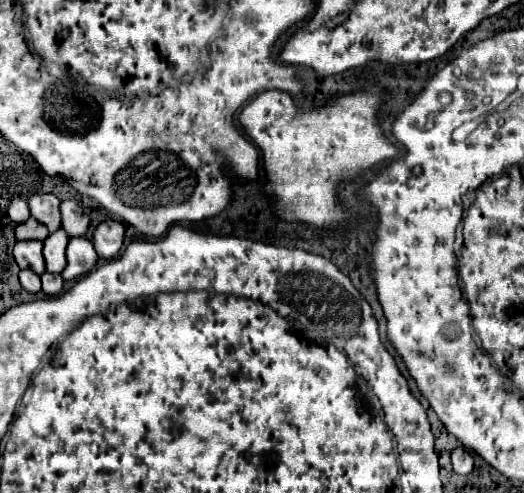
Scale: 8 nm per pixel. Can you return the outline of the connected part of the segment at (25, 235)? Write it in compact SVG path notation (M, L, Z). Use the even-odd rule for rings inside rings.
M28 218L26 222L16 226L16 238L18 240L46 240L48 236L48 228L40 222L36 222L36 218Z

